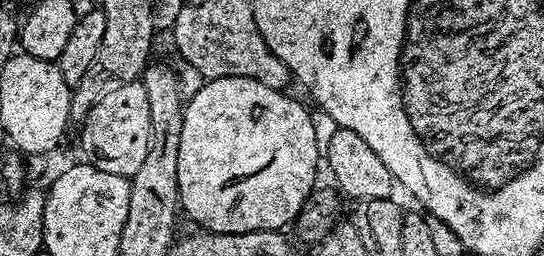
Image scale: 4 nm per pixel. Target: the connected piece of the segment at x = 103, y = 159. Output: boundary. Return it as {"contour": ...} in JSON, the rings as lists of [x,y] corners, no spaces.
{"contour":[[[140,79],[127,82],[127,86],[119,86],[112,94],[106,94],[85,115],[81,128],[81,148],[85,151],[84,159],[99,170],[107,170],[107,174],[119,174],[132,178],[135,170],[143,166],[143,158],[147,158],[147,150],[151,142],[151,105],[147,102],[147,90]]]}

